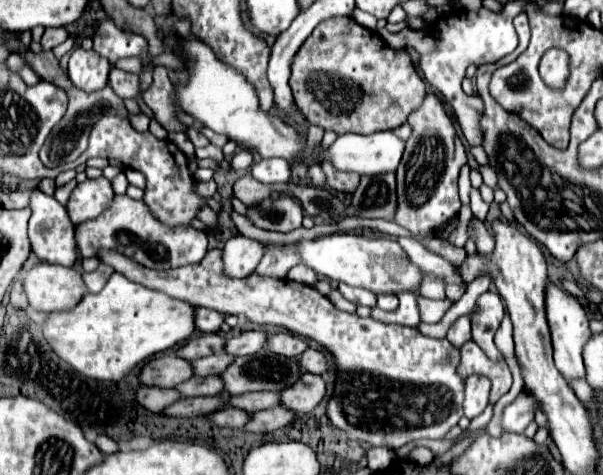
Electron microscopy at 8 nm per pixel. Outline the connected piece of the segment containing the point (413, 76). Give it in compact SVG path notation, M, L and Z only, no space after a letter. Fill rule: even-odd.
M332 17L322 21L308 41L296 53L292 61L292 77L290 87L294 93L296 107L308 119L310 125L318 125L326 131L334 131L336 135L344 133L360 133L370 135L376 131L396 129L402 125L408 115L420 107L426 97L426 85L412 67L412 61L404 49L392 49L380 39L376 31L370 31L358 25L352 17Z

